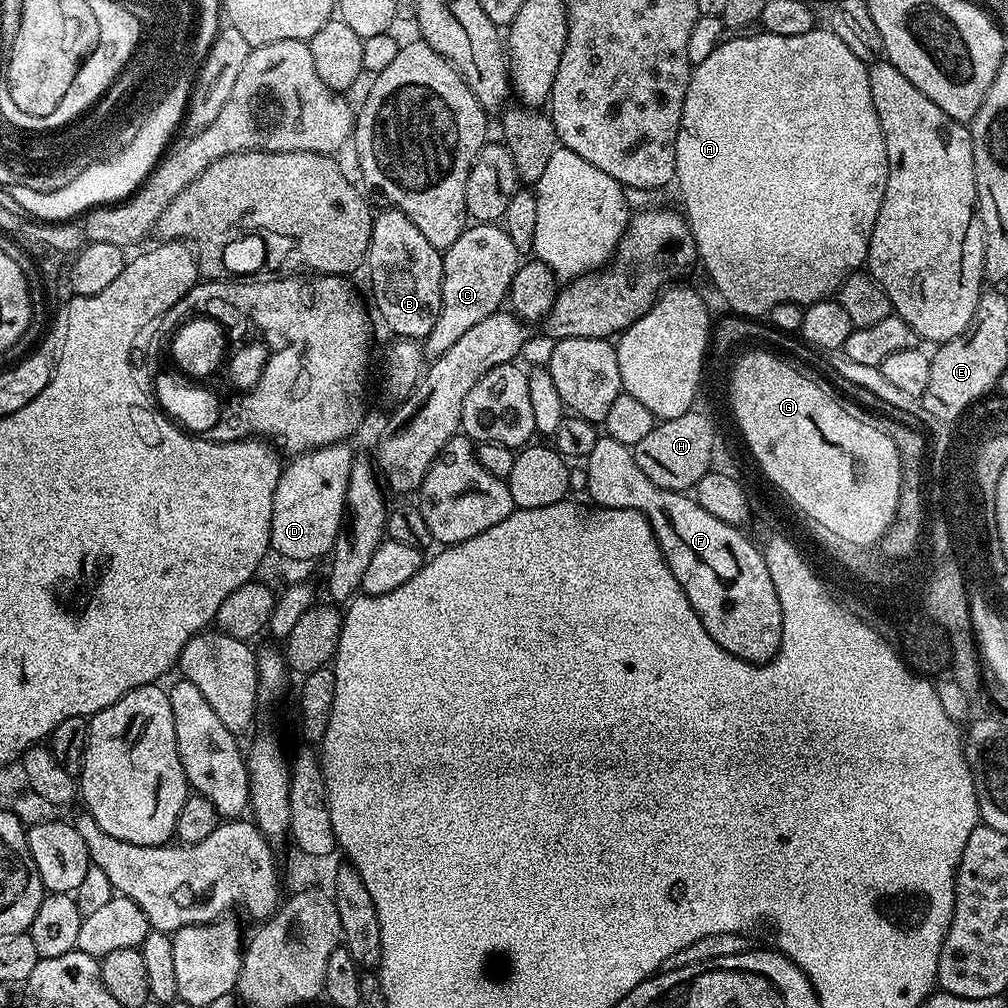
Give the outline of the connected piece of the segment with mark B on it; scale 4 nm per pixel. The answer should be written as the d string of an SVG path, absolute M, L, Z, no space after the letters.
M385 207L385 212L377 211L372 222L372 237L368 247L366 269L372 279L372 296L376 299L376 308L384 319L384 324L396 338L408 341L423 341L424 337L434 330L434 322L438 322L438 314L442 310L442 266L444 257L441 249L430 246L430 241L396 208Z

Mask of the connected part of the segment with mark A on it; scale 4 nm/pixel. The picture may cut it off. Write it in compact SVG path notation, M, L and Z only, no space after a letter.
M817 26L806 34L794 34L794 38L782 38L769 32L764 32L758 38L738 38L733 35L725 39L706 58L706 62L695 65L692 69L692 77L686 86L686 102L682 106L682 122L678 130L676 139L676 179L674 188L680 191L680 200L684 203L682 207L683 215L688 222L688 228L692 232L692 237L696 243L696 255L699 263L704 263L704 268L708 271L708 276L712 279L712 284L724 295L724 300L729 304L733 313L747 318L763 317L771 308L779 304L798 304L807 306L815 304L818 300L829 299L833 294L839 293L842 282L853 272L863 269L868 259L868 247L870 246L870 234L874 230L874 222L878 222L878 210L882 210L882 198L886 194L886 178L888 177L888 155L886 154L886 138L882 134L882 122L878 122L878 110L874 110L874 98L870 94L870 78L868 77L868 65L863 64L855 54L853 54L844 43L842 38L838 38L831 30L822 30Z

